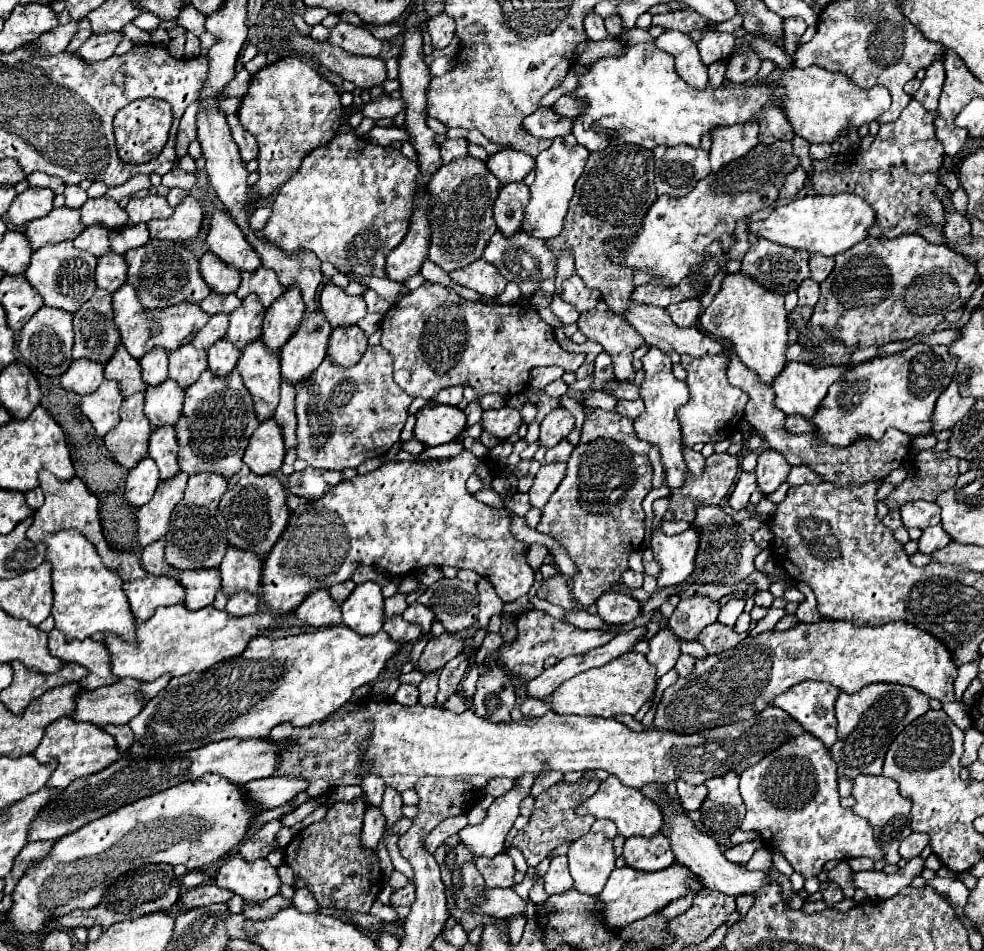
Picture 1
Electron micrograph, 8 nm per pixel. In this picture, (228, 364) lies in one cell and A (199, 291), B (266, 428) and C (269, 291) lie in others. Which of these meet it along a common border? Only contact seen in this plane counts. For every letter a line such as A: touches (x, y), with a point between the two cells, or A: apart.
A: apart
B: apart
C: apart

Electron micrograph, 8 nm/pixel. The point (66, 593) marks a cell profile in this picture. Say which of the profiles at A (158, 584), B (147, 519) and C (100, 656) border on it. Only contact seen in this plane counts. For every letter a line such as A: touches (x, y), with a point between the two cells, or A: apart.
A: touches (128, 603)
B: apart
C: touches (72, 639)

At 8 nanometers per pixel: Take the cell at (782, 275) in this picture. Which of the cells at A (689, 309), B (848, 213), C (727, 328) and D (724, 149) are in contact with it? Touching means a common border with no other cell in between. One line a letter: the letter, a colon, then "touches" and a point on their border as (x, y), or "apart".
A: apart
B: touches (785, 246)
C: touches (761, 285)
D: apart

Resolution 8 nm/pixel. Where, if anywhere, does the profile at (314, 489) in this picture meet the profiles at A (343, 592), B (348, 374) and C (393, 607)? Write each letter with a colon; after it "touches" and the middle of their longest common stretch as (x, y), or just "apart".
A: apart
B: touches (326, 469)
C: apart

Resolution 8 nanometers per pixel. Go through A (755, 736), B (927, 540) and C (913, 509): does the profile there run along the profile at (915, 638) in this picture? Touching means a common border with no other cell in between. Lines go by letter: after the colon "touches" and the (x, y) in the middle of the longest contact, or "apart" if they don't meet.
A: touches (713, 728)
B: apart
C: apart

